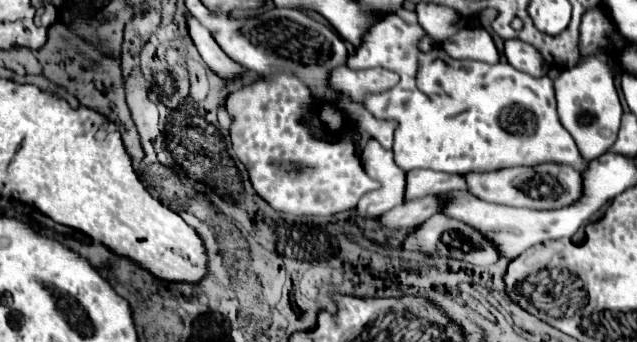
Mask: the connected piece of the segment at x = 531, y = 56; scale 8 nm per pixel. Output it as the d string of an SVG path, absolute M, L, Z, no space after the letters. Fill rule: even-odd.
M507 40L505 56L513 68L517 68L525 74L531 74L531 76L543 76L547 70L541 54L533 46L529 46L521 40Z

